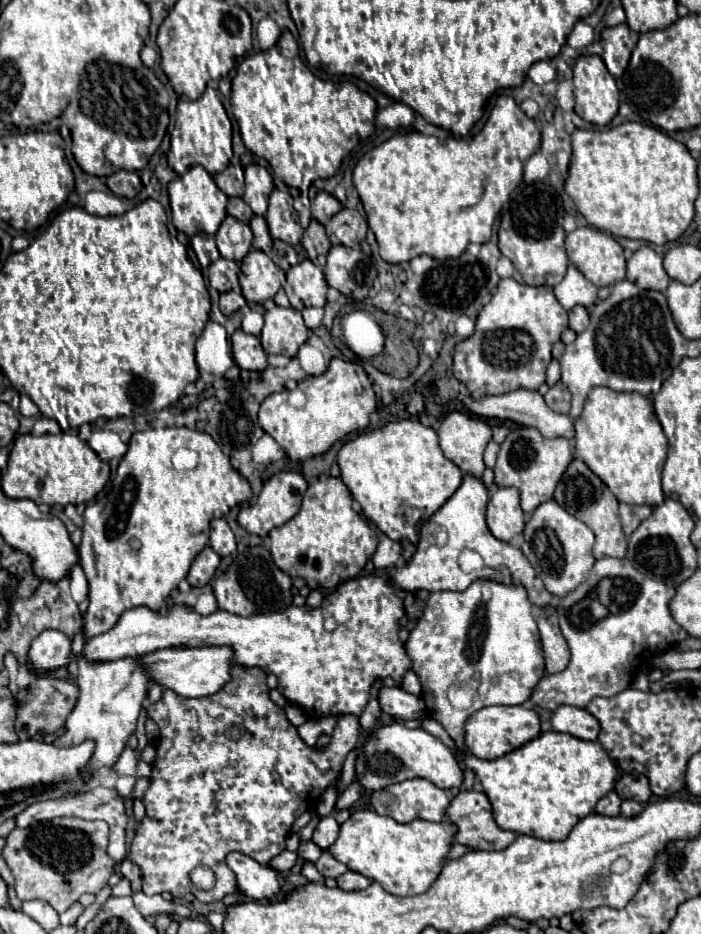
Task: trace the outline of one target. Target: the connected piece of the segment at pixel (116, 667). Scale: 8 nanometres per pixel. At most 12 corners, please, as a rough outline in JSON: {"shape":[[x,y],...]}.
{"shape":[[79,659],[79,699],[55,747],[95,741],[81,775],[135,733],[149,677],[137,659]]}

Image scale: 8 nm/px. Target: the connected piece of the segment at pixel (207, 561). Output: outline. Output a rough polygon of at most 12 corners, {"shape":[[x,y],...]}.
{"shape":[[205,547],[193,561],[187,581],[205,587],[219,567],[219,555]]}

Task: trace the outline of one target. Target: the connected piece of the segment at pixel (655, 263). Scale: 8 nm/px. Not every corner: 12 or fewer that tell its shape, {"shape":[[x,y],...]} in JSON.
{"shape":[[643,245],[627,261],[639,289],[665,291],[663,257]]}

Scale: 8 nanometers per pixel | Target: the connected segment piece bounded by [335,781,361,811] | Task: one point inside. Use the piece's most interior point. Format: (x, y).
(346, 799)

